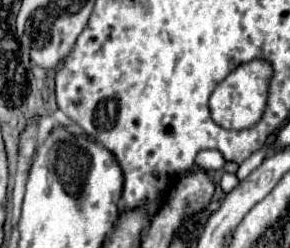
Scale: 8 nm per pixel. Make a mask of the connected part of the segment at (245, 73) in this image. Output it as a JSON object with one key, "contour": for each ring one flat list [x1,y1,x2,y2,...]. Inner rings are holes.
{"contour":[[249,61,239,65,235,71,231,71,213,91,209,107,211,107,211,117,217,125,225,129,247,129,253,127,265,109,265,99,267,99,267,87,271,79,271,65,267,61]]}

